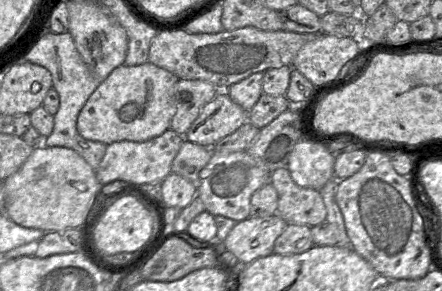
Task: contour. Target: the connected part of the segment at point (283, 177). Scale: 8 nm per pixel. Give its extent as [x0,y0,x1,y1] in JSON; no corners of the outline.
[270,167,326,227]

